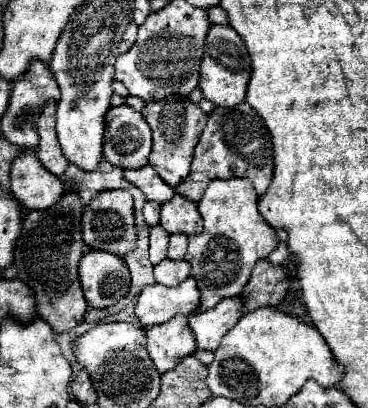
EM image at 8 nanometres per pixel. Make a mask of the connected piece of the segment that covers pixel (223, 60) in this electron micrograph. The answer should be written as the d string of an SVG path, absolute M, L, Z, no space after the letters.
M211 26L203 50L201 62L201 82L199 88L203 90L205 98L211 100L215 106L235 108L245 100L247 84L251 78L251 58L241 40L241 36L231 26Z

